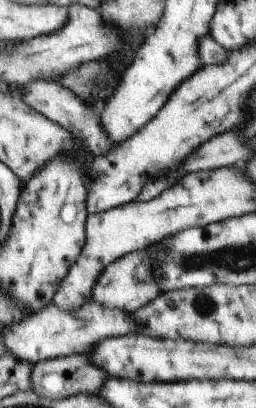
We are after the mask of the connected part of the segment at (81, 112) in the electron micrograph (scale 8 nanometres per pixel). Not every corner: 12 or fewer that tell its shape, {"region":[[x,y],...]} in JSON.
{"region":[[56,82],[20,85],[20,100],[77,135],[93,155],[111,141],[99,107]]}

